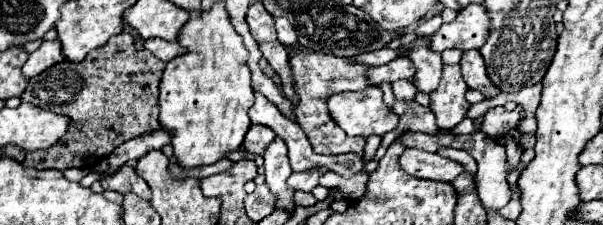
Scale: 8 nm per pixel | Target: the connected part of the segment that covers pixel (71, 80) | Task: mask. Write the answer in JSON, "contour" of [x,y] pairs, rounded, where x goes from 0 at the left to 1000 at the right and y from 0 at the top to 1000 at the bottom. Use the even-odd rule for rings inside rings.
{"contour":[[[202,142],[179,178],[176,204],[153,222],[136,276],[123,284],[116,267],[96,276],[73,311],[70,329],[46,356],[46,382],[36,418],[36,453],[50,453],[70,489],[83,489],[93,507],[106,507],[116,524],[116,560],[103,622],[96,622],[86,658],[66,676],[46,676],[43,711],[36,720],[43,747],[146,747],[159,729],[166,702],[176,702],[199,631],[216,613],[249,596],[265,578],[262,542],[262,373],[272,320],[272,276],[252,249],[245,222],[226,222],[222,169],[212,142]]]}

